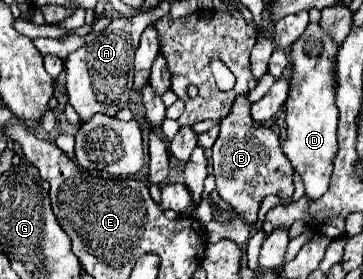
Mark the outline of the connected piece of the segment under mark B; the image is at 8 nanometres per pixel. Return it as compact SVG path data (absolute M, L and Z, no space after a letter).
M247 95L237 97L231 113L223 117L219 125L219 137L213 145L211 165L217 179L219 197L227 201L249 225L257 223L259 207L267 195L277 195L283 201L293 195L294 171L287 157L283 155L279 135L270 128L255 130Z

